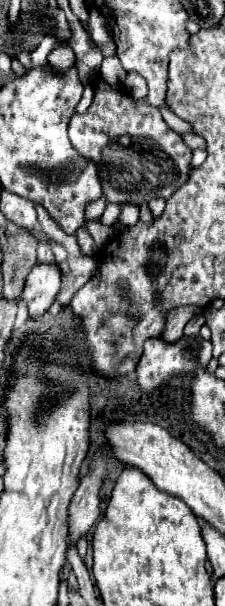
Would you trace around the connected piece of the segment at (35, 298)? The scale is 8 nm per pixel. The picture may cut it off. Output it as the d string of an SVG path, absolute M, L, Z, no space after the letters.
M36 264L26 278L22 298L28 302L28 312L38 318L46 312L60 290L60 268L58 264Z

